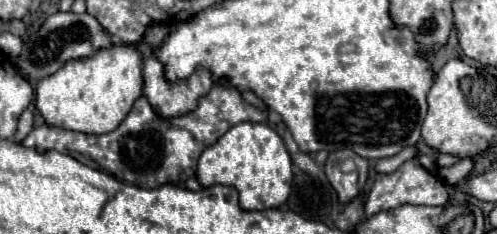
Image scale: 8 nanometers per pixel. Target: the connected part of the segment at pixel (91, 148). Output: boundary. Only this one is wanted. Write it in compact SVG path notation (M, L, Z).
M213 86L207 96L199 100L197 110L179 116L169 118L161 122L153 122L159 116L149 106L149 102L141 96L127 118L119 124L117 130L101 136L83 134L83 132L71 132L63 128L53 128L47 124L35 126L29 136L25 138L23 146L35 148L37 152L63 152L65 150L77 158L79 162L87 166L97 166L99 170L105 170L113 178L125 184L133 184L139 188L157 188L161 184L181 184L189 176L197 172L197 160L205 148L215 144L223 132L227 132L231 126L239 122L265 122L267 112L261 112L247 104L241 94L235 88L227 86Z

